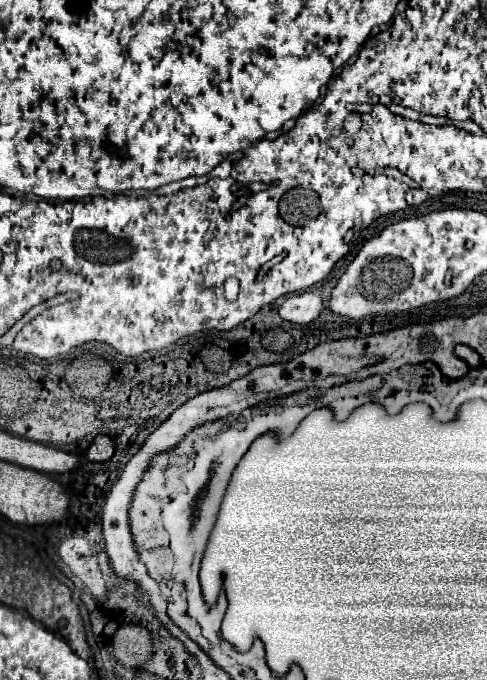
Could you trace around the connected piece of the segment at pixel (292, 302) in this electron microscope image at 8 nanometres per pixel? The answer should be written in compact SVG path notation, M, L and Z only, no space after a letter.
M302 292L286 298L280 306L280 316L292 324L308 324L316 320L322 312L322 298L316 292Z

